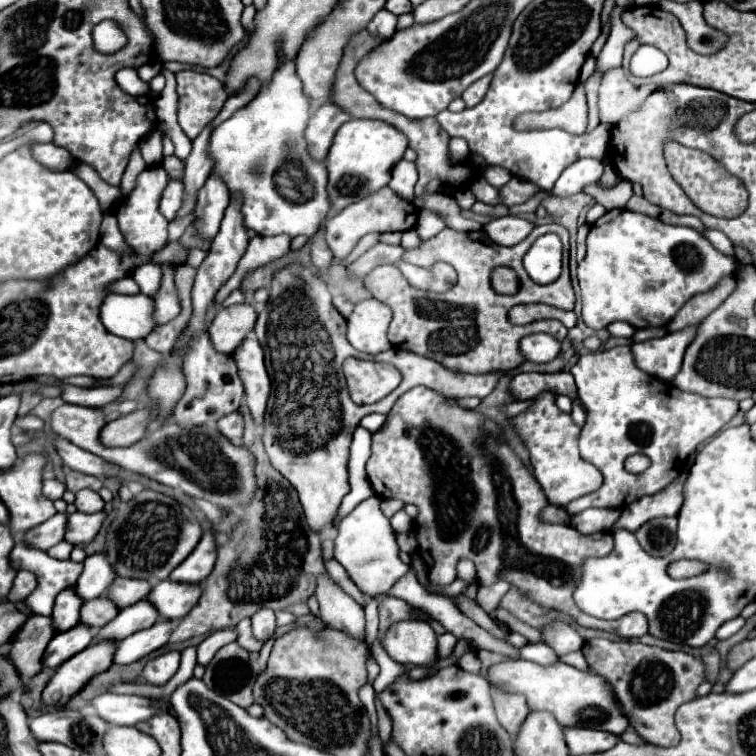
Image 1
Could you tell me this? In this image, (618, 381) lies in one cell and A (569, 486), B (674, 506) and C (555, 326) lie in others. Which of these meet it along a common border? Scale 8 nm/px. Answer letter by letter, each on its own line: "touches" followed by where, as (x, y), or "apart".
A: touches (588, 463)
B: touches (654, 493)
C: apart

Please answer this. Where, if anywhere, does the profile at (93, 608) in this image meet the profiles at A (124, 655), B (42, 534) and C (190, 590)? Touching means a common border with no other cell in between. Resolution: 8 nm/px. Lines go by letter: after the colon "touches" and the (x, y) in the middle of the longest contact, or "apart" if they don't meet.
A: apart
B: apart
C: apart

